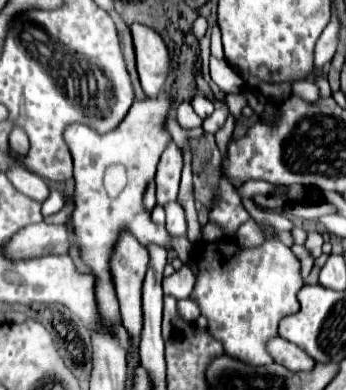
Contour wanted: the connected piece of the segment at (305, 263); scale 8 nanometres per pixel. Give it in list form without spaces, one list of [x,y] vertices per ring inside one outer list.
[[[293,245],[291,250],[300,261],[301,277],[305,280],[312,270],[314,259],[303,245]]]

